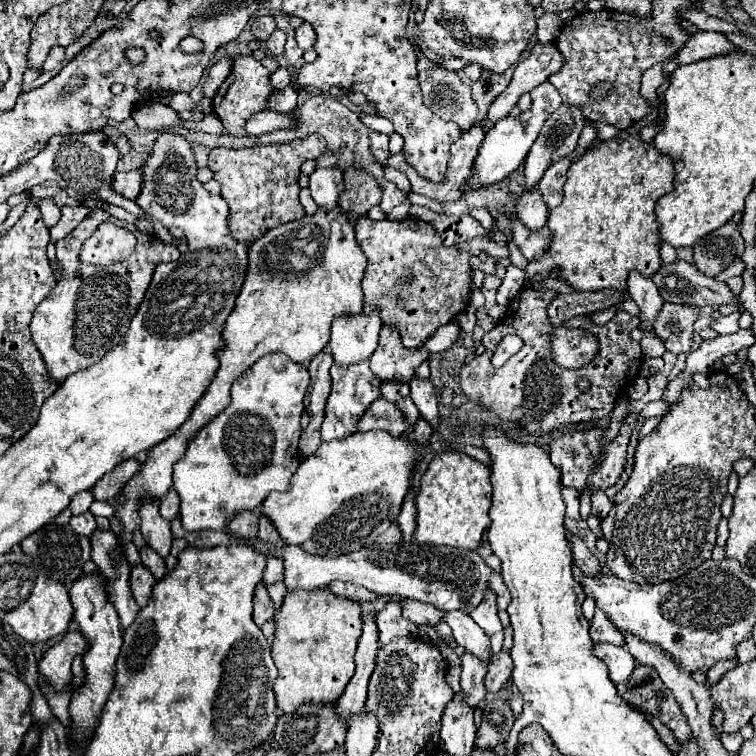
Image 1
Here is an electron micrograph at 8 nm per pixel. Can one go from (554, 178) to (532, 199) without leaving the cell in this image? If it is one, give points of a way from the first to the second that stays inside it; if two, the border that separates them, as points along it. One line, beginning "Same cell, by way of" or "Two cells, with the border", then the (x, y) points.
Two cells, with the border (538, 187), (541, 190), (541, 193), (543, 194), (543, 199), (547, 204), (548, 210)

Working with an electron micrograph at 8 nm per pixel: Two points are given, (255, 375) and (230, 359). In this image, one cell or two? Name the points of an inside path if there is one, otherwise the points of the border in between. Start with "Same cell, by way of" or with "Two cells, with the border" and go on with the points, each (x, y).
Two cells, with the border (217, 416), (231, 402), (230, 390), (233, 383), (263, 355), (284, 353), (297, 363), (308, 364)

